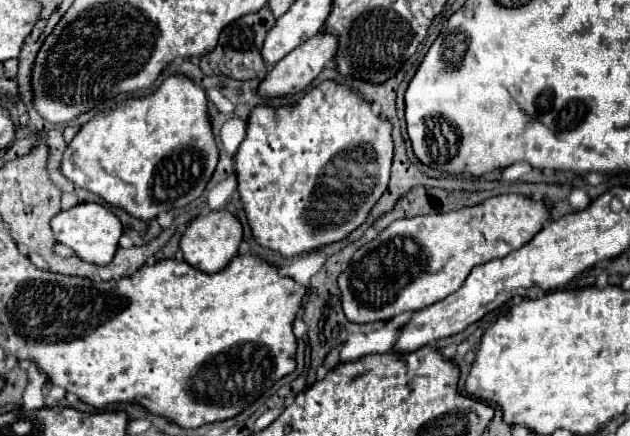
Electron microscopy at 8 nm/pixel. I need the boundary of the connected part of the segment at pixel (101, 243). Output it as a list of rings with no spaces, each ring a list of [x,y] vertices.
[[[83,202],[65,212],[55,214],[51,220],[51,230],[59,244],[69,246],[75,252],[75,256],[79,256],[81,260],[85,260],[89,264],[97,264],[97,266],[105,266],[113,260],[113,256],[119,248],[117,242],[123,234],[123,226],[121,226],[119,218],[95,202]]]

